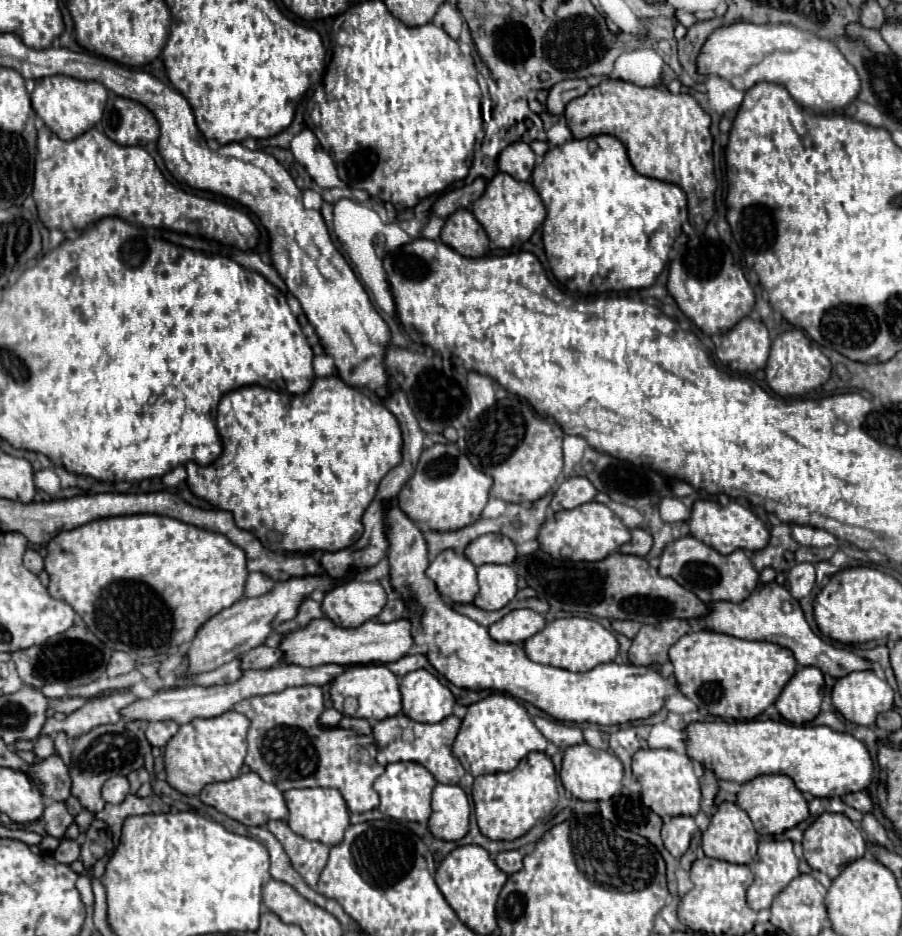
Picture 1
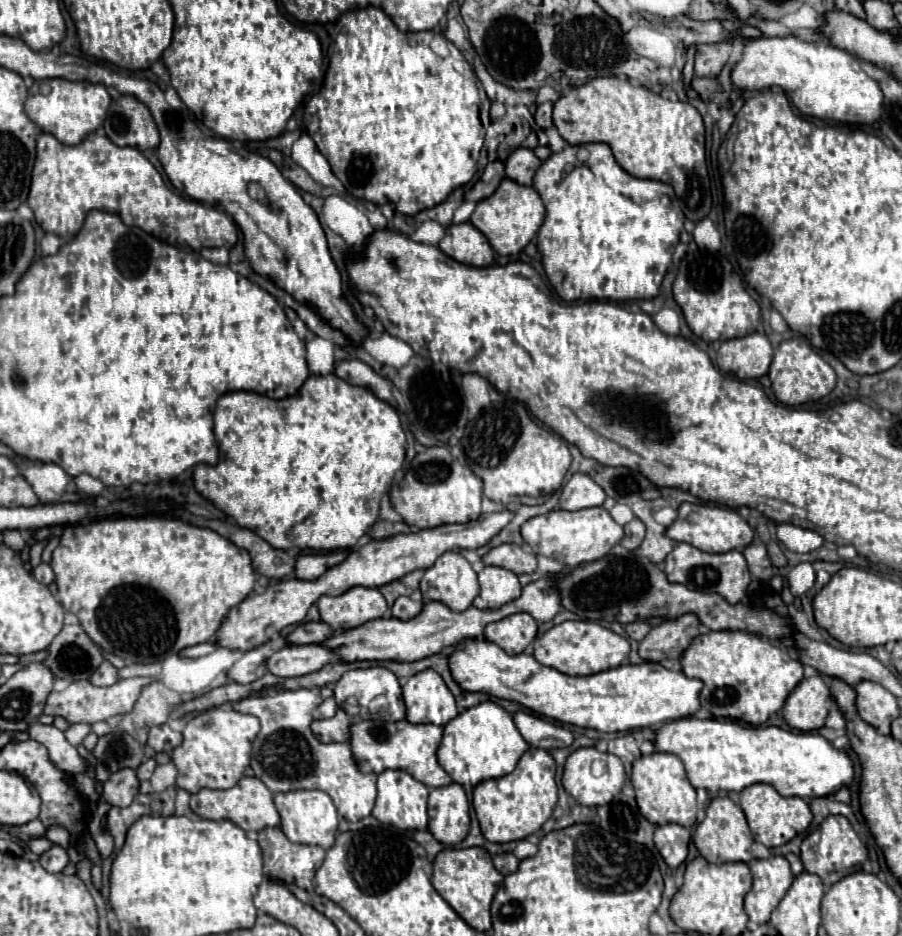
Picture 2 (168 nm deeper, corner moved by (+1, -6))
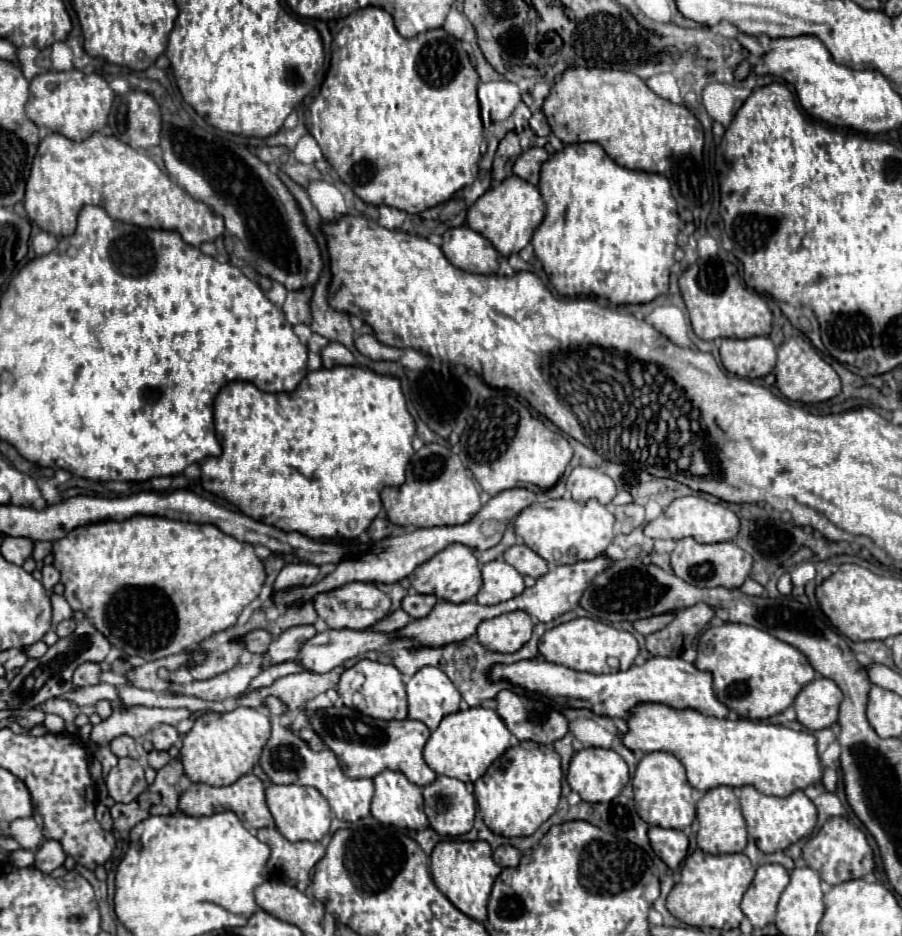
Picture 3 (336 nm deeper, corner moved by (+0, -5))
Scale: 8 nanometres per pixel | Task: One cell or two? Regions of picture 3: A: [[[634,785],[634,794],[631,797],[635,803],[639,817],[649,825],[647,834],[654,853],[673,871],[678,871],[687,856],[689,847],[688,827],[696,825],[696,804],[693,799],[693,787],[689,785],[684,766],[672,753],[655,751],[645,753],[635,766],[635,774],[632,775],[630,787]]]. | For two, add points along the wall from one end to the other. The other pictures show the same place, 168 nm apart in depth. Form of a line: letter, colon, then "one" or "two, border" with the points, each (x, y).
A: two, border (649, 826), (656, 825), (665, 828), (676, 828), (685, 832)

